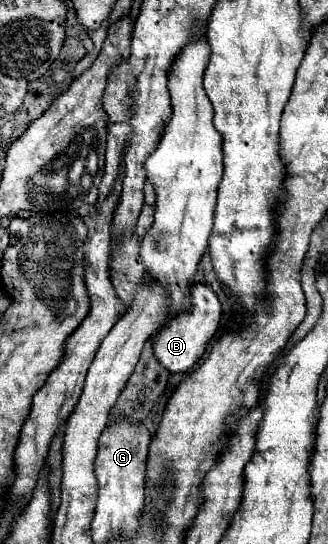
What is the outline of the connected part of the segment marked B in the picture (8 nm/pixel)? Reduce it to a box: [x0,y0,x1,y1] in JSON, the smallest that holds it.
[152,283,222,373]

